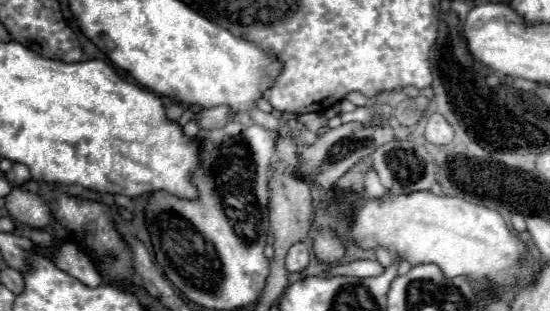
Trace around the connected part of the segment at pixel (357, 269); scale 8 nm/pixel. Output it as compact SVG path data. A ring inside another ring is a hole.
M353 261L345 265L337 265L329 269L323 277L337 277L337 275L349 275L349 277L375 277L381 275L385 269L377 261Z

